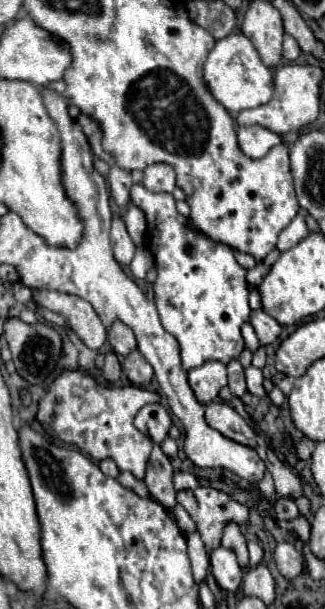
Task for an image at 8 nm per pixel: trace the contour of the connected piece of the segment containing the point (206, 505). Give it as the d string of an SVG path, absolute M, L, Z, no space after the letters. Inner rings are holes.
M216 488L182 490L178 492L178 504L182 504L190 518L196 522L208 552L220 546L222 530L226 524L244 524L248 520L248 508Z

